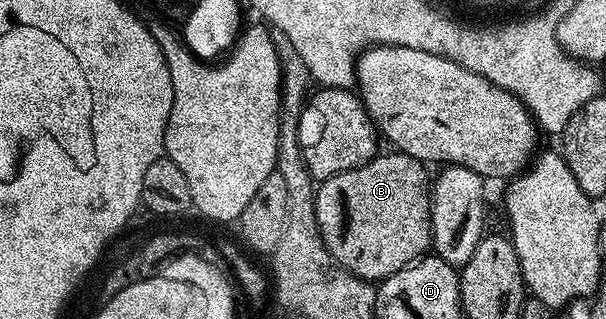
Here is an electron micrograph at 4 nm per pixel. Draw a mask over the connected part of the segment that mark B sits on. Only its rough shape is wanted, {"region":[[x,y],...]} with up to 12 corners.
{"region":[[388,150],[315,189],[333,260],[379,282],[432,248],[424,161]]}

